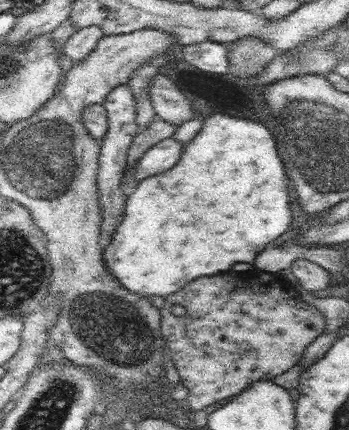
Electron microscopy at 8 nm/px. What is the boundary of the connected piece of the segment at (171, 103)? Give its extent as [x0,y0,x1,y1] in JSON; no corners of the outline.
[150,74,200,126]

